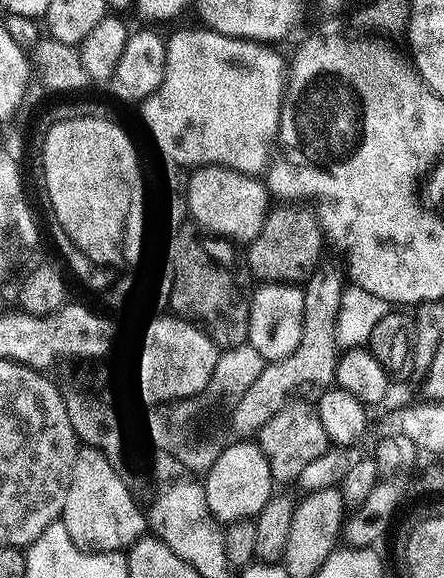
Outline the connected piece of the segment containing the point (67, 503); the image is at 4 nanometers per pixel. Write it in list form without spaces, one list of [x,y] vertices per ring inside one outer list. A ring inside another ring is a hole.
[[[85,444],[79,445],[74,452],[60,520],[76,545],[91,554],[125,551],[148,530],[146,515],[120,471],[99,450]]]

